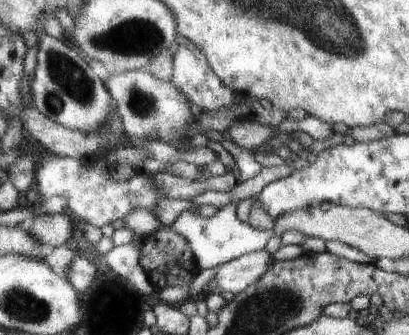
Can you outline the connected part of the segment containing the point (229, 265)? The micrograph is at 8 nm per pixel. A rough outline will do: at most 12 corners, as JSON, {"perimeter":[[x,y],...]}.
{"perimeter":[[266,250],[216,267],[222,291],[237,295],[274,261]]}

